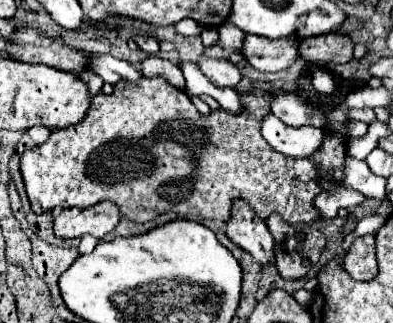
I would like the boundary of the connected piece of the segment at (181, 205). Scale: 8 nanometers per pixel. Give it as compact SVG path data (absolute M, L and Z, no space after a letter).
M141 77L141 81L119 81L111 95L93 97L91 113L79 125L67 129L55 129L47 143L33 147L21 155L21 175L35 213L45 213L65 207L91 207L99 201L115 201L125 217L135 223L145 223L161 213L199 215L203 219L229 219L233 199L247 201L261 219L267 219L273 211L281 213L289 223L301 224L320 220L313 205L323 187L319 185L319 171L331 173L333 179L345 177L347 157L347 123L349 121L375 121L371 109L349 109L337 105L327 113L325 139L321 147L305 157L295 159L275 153L261 135L261 121L271 113L271 93L253 89L239 91L241 113L229 113L215 109L209 115L201 115L191 99L163 77Z

